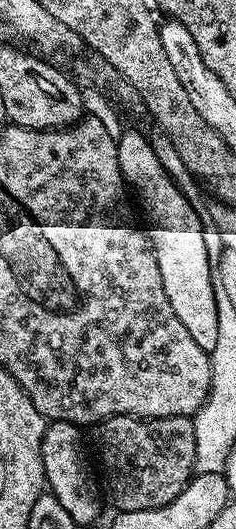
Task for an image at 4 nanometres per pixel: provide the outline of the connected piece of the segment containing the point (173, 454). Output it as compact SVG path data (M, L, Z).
M111 415L95 424L91 431L91 446L93 443L100 454L100 467L108 482L108 491L121 512L154 510L167 505L182 493L194 475L196 442L189 416L138 419L135 415Z

